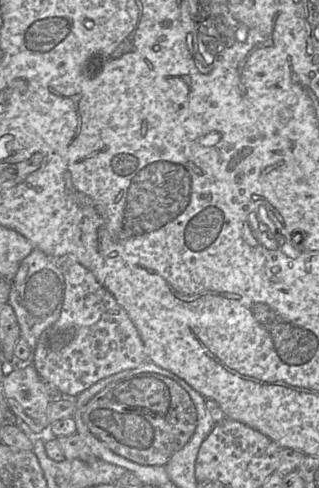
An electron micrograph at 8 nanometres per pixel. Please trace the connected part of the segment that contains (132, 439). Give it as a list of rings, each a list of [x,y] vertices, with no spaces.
[[[144,372],[108,384],[81,409],[89,431],[115,454],[140,465],[165,466],[192,438],[198,416],[189,394],[173,379]]]

